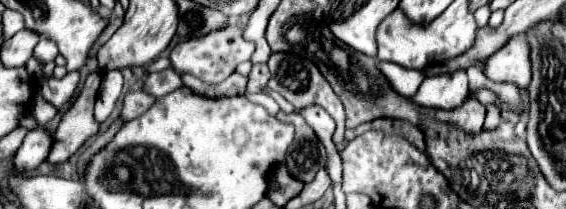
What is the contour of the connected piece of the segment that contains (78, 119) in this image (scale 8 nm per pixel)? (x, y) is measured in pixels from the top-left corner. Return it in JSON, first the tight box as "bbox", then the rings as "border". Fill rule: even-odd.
{"bbox":[48,72,100,162],"border":[[[100,72],[88,74],[76,102],[64,112],[60,126],[54,132],[54,144],[48,162],[66,162],[90,136],[98,134],[100,122],[94,118],[94,102],[100,90]]]}

